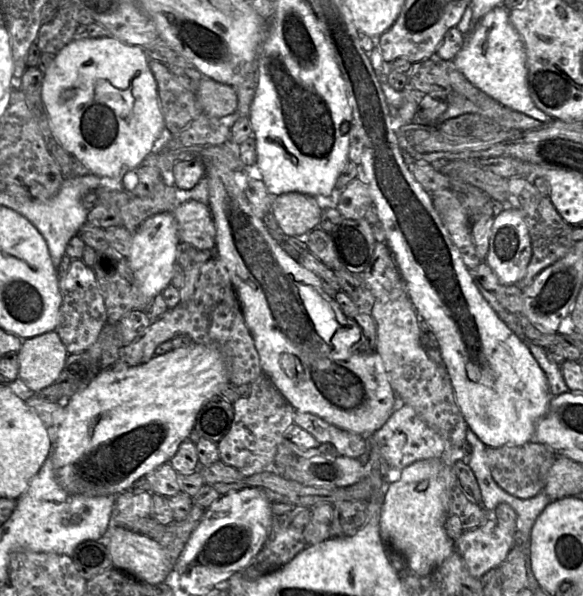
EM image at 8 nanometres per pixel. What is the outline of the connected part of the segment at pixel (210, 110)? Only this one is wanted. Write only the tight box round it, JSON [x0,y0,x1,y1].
[197,78,238,118]

